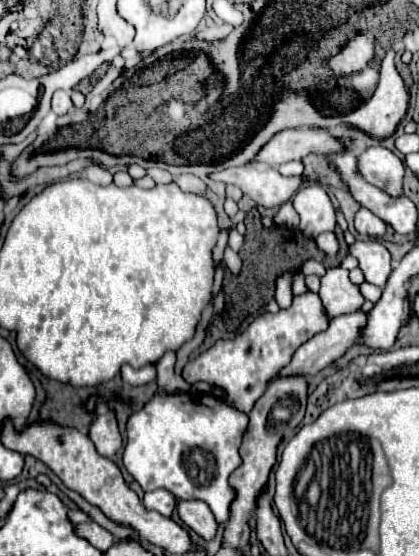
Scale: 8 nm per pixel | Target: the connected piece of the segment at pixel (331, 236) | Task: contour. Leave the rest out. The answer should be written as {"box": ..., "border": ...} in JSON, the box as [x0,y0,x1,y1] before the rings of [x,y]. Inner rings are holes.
{"box":[316,231,338,257],"border":[[[326,231],[326,233],[320,233],[316,237],[316,245],[320,251],[324,251],[326,255],[334,257],[338,253],[338,237],[334,231]]]}

